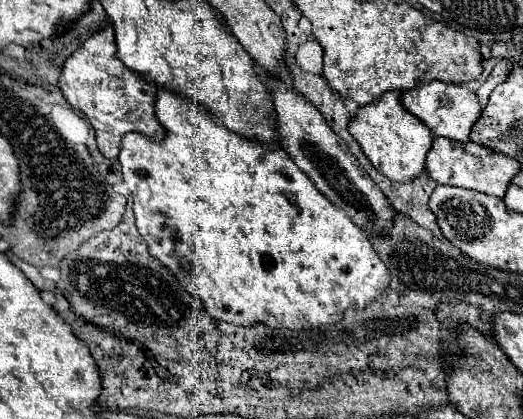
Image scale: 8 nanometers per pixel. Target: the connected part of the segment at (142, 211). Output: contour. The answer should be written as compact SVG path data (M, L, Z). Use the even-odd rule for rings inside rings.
M158 89L158 101L156 101L156 117L166 129L166 137L160 143L154 143L154 139L138 133L128 133L122 139L120 149L120 163L124 173L124 183L128 185L132 199L134 199L134 215L136 215L136 227L140 235L144 237L148 251L152 257L156 257L172 275L174 279L194 297L198 297L206 309L206 313L214 319L228 321L234 325L254 327L254 325L266 325L272 329L318 329L320 325L332 325L340 323L344 317L344 311L348 307L366 307L370 305L382 291L390 285L390 273L386 265L380 261L378 253L374 251L372 243L366 239L366 235L348 219L348 215L332 205L316 187L310 183L310 179L298 171L290 155L286 155L284 149L266 149L264 145L250 143L248 139L228 131L222 125L216 125L212 115L208 115L204 109L196 107L196 103L190 103L188 97L174 93L170 89Z

